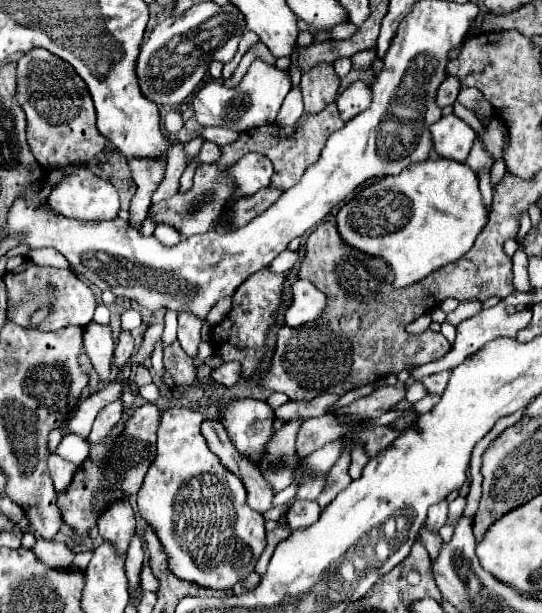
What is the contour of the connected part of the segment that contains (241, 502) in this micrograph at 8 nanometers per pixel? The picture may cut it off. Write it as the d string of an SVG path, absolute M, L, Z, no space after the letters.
M172 407L162 413L156 459L152 461L138 491L138 513L150 527L154 527L154 533L166 551L170 571L174 571L174 575L196 583L198 587L228 591L254 571L254 563L260 559L266 547L266 531L264 517L246 503L246 489L242 481L232 475L208 449L206 439L200 433L200 425L205 419L198 411L187 407Z

